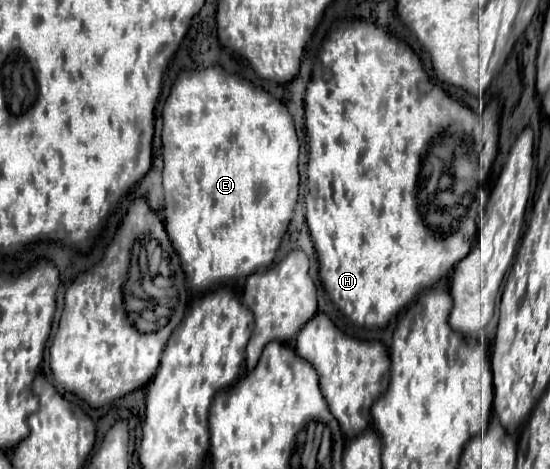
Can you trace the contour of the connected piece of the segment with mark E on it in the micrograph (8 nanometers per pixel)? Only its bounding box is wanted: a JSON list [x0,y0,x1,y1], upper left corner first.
[161,65,299,293]

